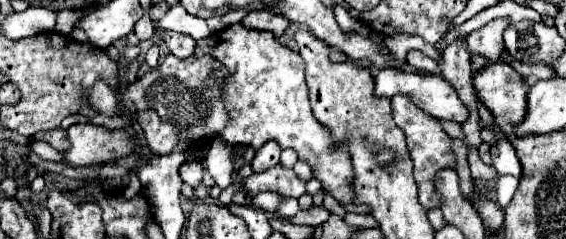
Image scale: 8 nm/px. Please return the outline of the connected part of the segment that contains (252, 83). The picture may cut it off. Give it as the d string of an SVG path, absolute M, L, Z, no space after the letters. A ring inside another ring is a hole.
M237 23L197 41L195 55L211 55L229 69L229 79L223 85L223 101L229 115L229 125L221 131L223 141L233 147L253 147L255 151L267 141L277 141L281 149L295 149L329 195L343 205L353 203L351 157L345 151L345 143L335 143L333 135L313 117L305 85L305 61L297 51L281 45L269 31L253 31Z

